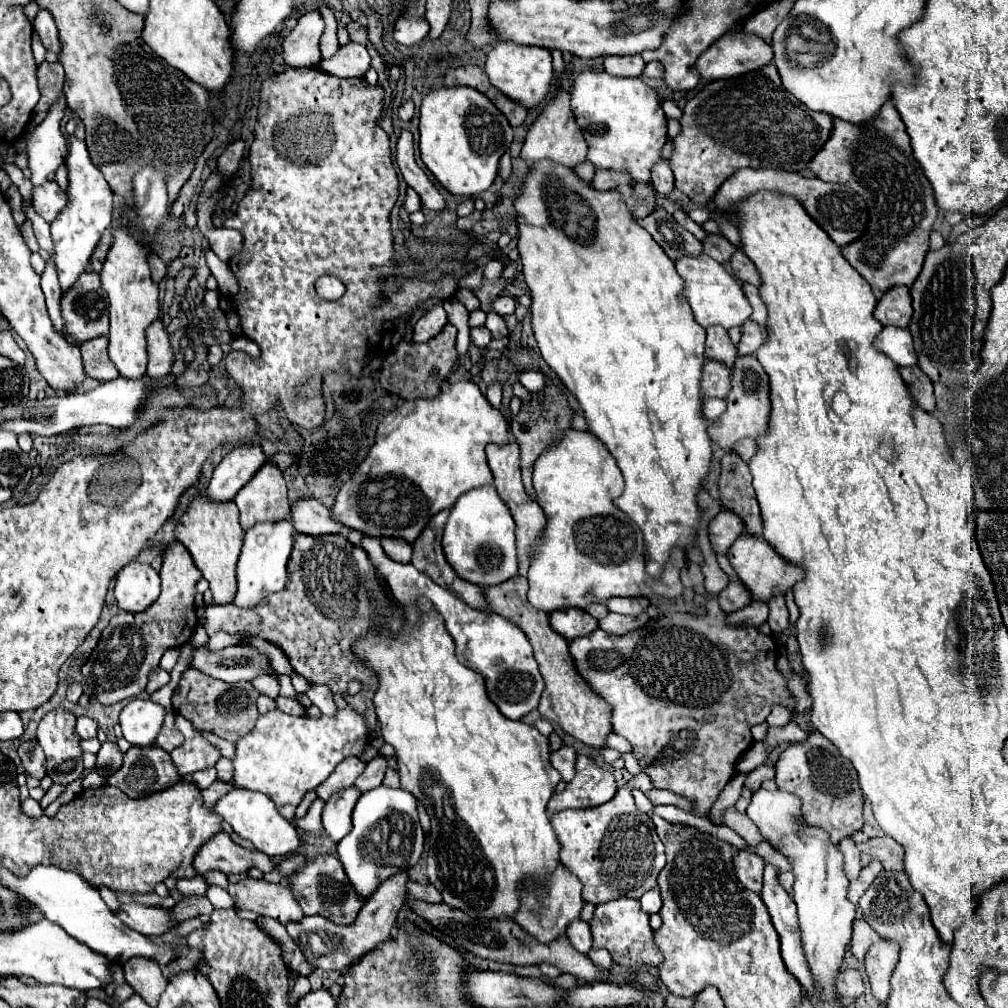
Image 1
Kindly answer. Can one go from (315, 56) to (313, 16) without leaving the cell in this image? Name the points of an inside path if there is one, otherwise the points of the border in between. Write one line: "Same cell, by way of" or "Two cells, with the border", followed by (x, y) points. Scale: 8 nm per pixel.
Same cell, by way of (308, 36)

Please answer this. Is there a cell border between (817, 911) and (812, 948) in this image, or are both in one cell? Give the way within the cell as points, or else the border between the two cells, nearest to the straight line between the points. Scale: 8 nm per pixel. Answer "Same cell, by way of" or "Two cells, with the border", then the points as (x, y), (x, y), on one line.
Same cell, by way of (814, 930)

